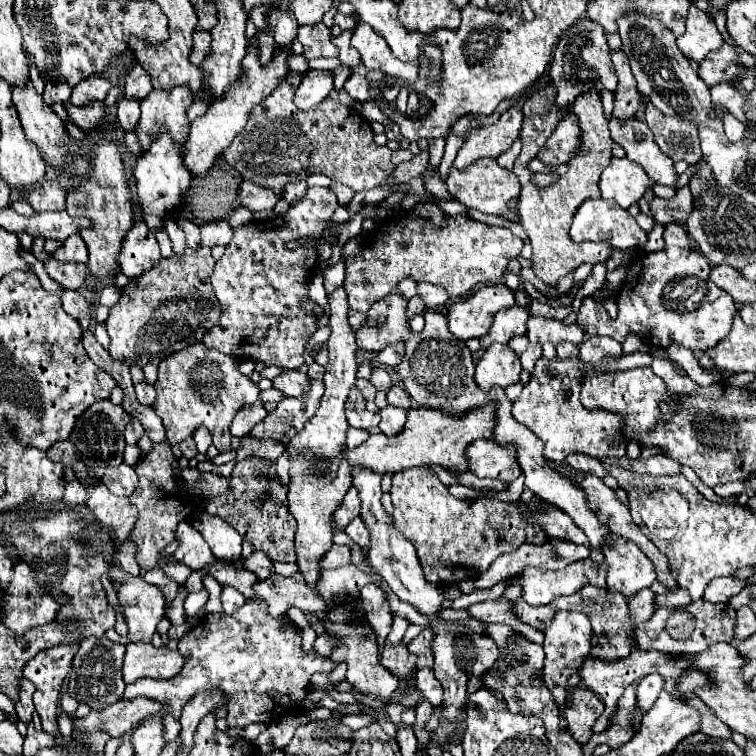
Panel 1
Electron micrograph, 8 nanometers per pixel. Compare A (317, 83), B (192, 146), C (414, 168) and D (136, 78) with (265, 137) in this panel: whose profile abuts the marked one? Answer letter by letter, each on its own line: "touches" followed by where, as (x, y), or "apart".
A: touches (298, 106)
B: touches (251, 111)
C: touches (399, 164)
D: apart

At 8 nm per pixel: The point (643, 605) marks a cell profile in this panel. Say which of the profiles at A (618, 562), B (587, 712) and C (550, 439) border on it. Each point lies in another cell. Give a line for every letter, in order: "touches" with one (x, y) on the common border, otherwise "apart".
A: touches (637, 591)
B: apart
C: apart

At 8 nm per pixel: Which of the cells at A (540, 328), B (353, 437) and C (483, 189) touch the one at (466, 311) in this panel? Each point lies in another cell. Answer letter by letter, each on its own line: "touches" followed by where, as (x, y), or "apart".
A: apart
B: apart
C: apart

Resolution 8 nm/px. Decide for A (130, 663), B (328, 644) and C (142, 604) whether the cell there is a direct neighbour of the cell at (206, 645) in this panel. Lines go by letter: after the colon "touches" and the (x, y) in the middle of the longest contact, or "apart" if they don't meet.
A: touches (163, 678)
B: touches (320, 655)
C: apart

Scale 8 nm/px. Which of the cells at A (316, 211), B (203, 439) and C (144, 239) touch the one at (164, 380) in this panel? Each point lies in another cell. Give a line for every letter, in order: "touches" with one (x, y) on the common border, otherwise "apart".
A: touches (220, 350)
B: touches (206, 431)
C: apart

